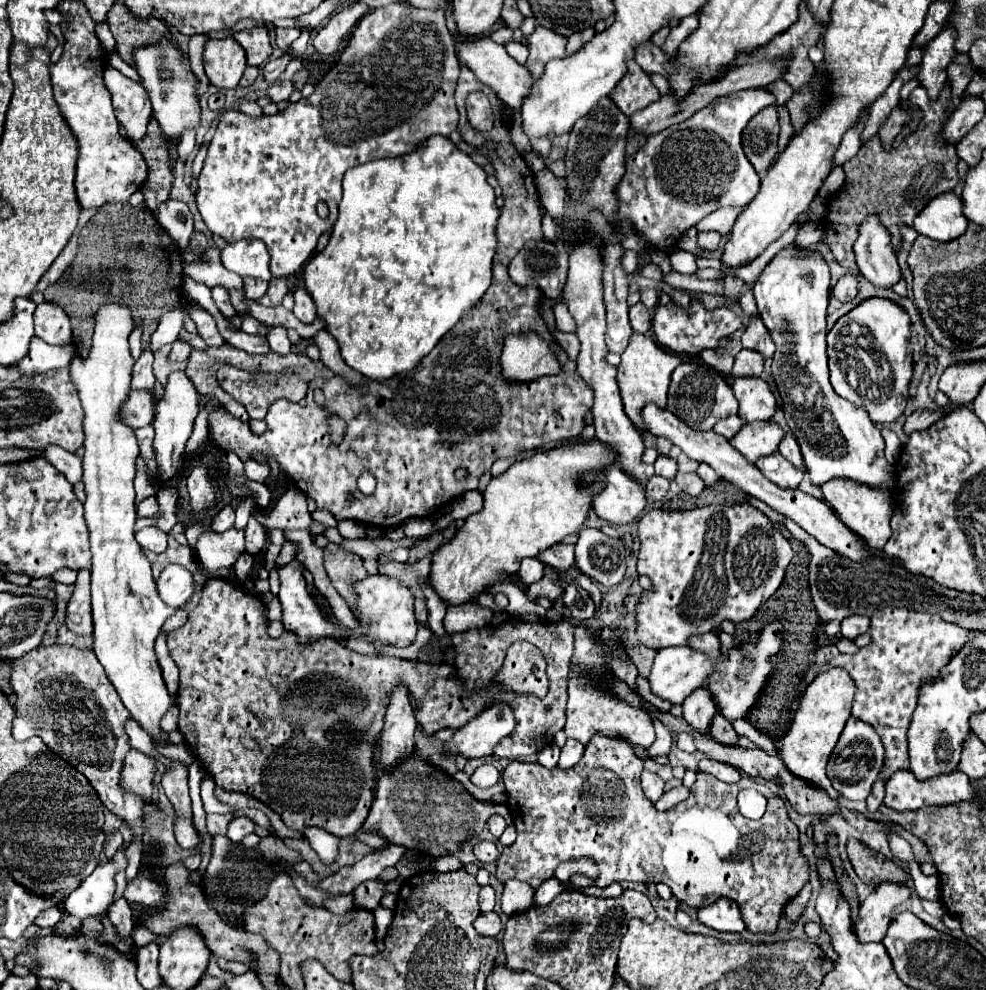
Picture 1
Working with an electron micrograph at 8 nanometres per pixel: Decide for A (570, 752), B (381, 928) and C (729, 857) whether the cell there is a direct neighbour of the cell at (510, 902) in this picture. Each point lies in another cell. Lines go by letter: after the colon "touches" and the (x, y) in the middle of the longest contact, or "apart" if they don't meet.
A: apart
B: apart
C: touches (521, 881)

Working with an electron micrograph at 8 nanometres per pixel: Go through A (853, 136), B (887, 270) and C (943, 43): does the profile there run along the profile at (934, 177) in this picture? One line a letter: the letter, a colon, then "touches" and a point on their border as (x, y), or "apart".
A: touches (854, 155)
B: touches (857, 234)
C: touches (938, 93)

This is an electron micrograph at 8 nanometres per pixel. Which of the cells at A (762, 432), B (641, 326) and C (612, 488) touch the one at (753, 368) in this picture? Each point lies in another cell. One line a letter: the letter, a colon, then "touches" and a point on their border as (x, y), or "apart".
A: apart
B: apart
C: apart

